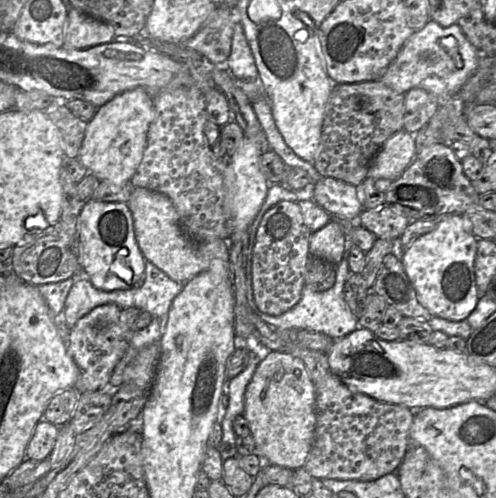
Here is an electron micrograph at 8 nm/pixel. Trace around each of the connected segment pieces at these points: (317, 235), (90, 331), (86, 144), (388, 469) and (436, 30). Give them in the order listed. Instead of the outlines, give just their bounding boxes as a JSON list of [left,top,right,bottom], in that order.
[[310,218,349,266],[69,303,133,393],[78,87,154,186],[304,372,413,481],[379,19,478,100]]

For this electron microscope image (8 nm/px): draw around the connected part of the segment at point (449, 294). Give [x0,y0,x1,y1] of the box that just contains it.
[401,215,480,321]

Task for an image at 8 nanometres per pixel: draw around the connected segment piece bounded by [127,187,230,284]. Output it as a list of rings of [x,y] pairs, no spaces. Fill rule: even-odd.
[[[134,187],[127,204],[132,213],[135,237],[144,259],[153,263],[172,280],[184,284],[207,270],[213,259],[229,261],[228,241],[218,239],[209,243],[196,243],[185,234],[176,209],[166,195]]]

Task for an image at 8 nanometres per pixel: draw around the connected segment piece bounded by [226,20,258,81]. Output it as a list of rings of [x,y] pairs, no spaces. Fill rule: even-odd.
[[[238,20],[234,26],[231,53],[226,65],[239,80],[254,81],[258,79],[255,58],[246,39],[243,26]]]

